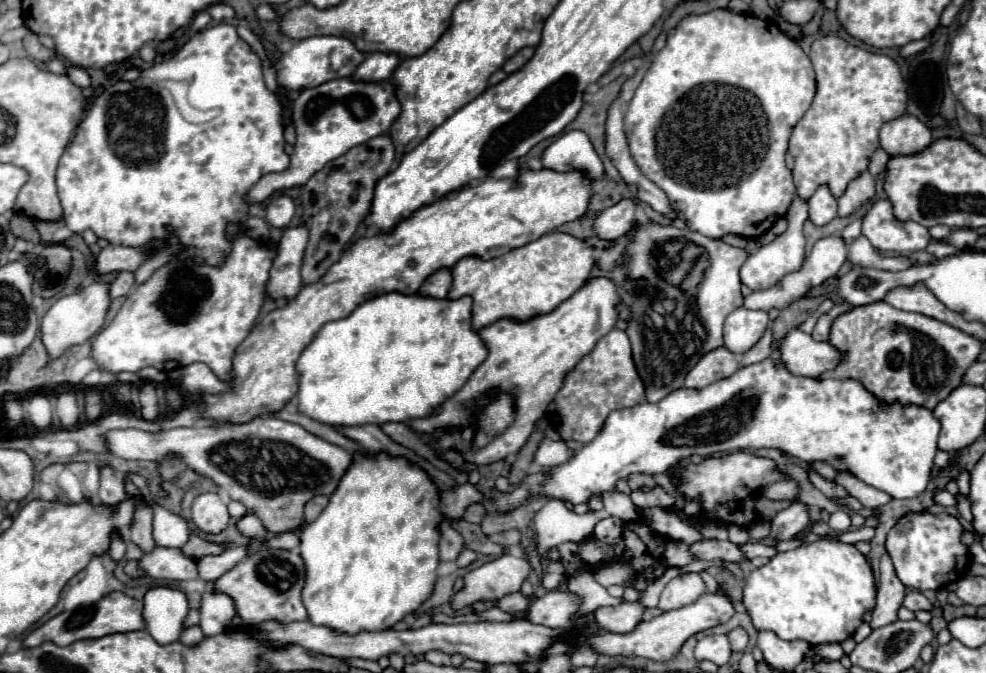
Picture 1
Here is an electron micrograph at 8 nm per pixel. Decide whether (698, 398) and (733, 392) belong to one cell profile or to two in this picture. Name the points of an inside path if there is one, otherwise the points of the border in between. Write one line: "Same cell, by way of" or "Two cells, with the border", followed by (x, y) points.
Same cell, by way of (713, 401)

